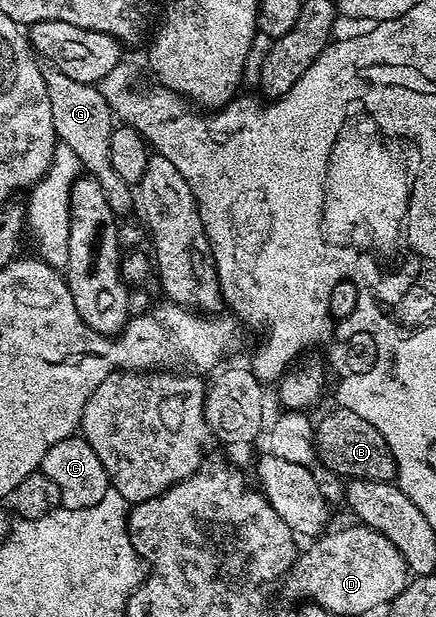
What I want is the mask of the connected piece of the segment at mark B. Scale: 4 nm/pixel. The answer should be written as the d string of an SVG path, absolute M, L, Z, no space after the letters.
M336 407L324 420L315 424L316 454L319 462L327 470L345 480L369 479L379 483L387 483L395 476L396 462L390 453L390 445L386 445L386 437L370 425L358 413L350 413L350 409Z

